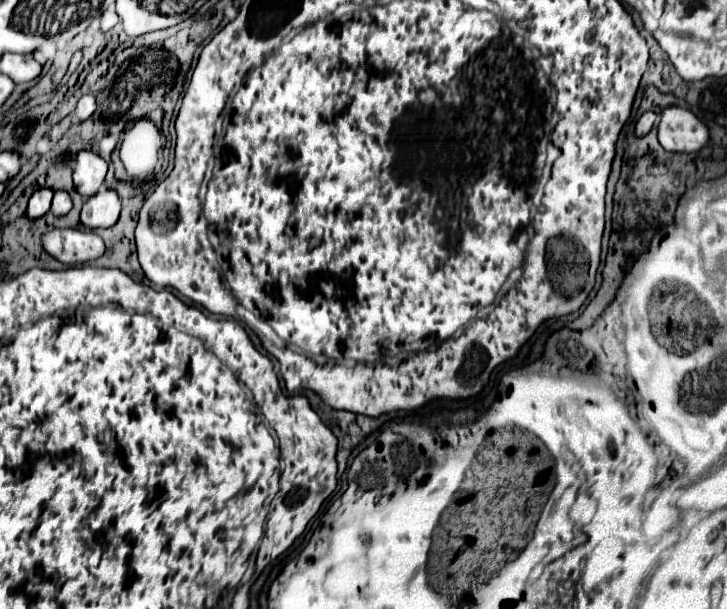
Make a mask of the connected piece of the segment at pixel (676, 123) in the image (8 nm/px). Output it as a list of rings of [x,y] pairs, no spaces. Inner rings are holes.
[[[667,107],[661,113],[657,131],[661,147],[671,153],[697,153],[709,143],[707,125],[683,107]]]

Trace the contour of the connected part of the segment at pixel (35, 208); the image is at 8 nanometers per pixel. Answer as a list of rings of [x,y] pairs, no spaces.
[[[39,189],[39,191],[35,191],[33,197],[29,199],[27,217],[29,219],[43,217],[49,211],[49,207],[51,207],[51,199],[53,199],[53,191],[51,189]]]

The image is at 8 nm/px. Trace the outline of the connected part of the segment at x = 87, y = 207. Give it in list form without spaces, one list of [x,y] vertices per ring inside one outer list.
[[[101,189],[97,195],[89,197],[81,211],[81,223],[89,229],[113,227],[121,211],[121,199],[111,189]]]

